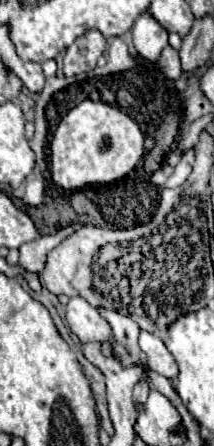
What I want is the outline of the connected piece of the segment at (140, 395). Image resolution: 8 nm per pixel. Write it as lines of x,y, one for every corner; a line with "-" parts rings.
139,380
133,388
133,402
137,402
137,404
145,402
147,396
149,396
149,384
147,384
147,380

